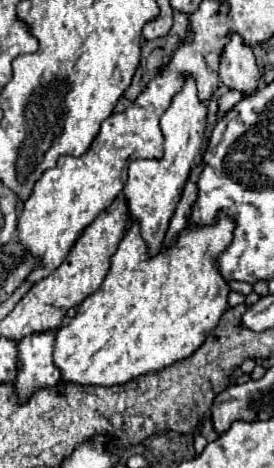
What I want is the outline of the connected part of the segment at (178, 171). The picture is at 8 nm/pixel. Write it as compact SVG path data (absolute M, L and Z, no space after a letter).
M186 77L184 87L172 97L170 107L160 117L160 127L164 133L164 157L162 159L134 159L128 167L128 183L122 191L122 197L128 203L130 217L140 221L142 237L150 247L150 255L156 255L162 247L168 223L174 215L174 209L182 197L182 189L188 181L190 169L196 155L200 153L204 131L206 131L206 103L200 101L196 81Z

